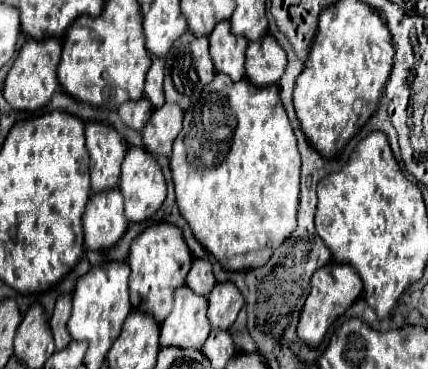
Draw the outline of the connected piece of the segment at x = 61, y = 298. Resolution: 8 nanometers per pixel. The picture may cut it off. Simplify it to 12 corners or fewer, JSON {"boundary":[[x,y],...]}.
{"boundary":[[59,294],[49,322],[57,350],[71,342],[71,296]]}

